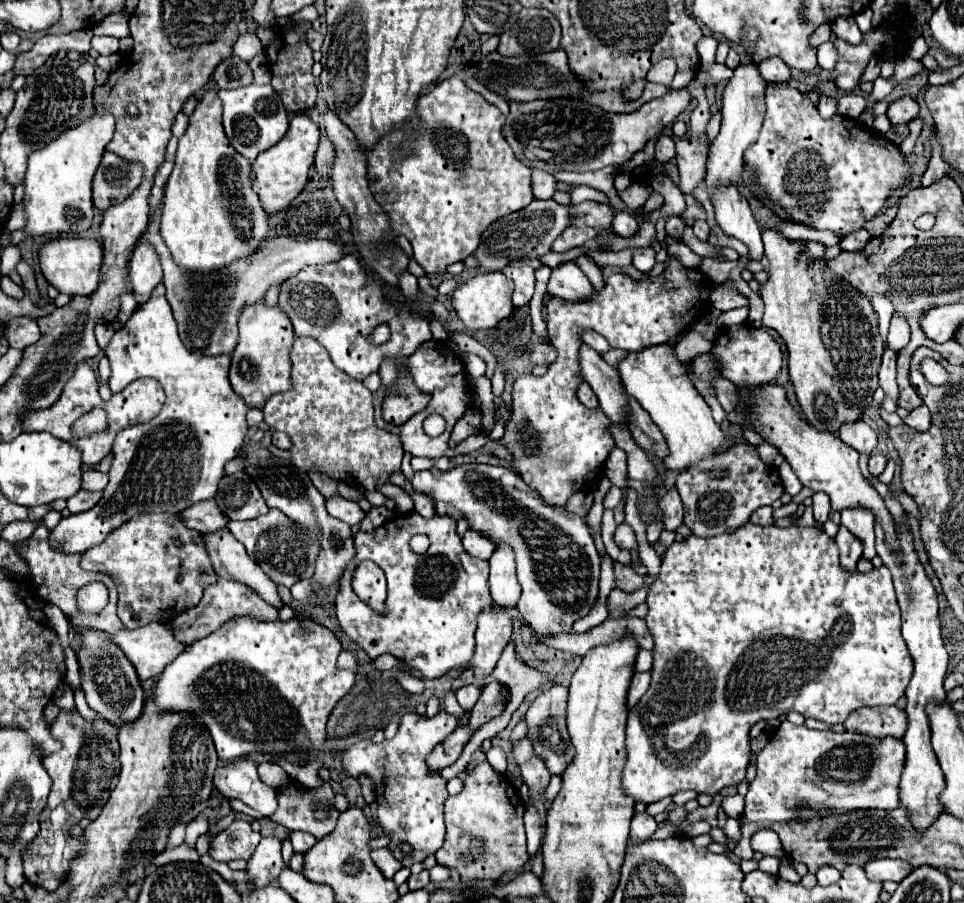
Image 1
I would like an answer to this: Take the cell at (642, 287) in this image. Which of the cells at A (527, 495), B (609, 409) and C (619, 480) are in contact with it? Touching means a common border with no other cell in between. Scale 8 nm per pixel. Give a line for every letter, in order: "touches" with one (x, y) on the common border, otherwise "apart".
A: touches (535, 489)
B: touches (579, 364)
C: touches (607, 458)

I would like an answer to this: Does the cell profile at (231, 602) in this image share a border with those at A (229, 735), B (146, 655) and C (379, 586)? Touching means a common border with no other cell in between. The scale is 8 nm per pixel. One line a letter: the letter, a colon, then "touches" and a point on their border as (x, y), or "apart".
A: touches (230, 619)
B: touches (175, 635)
C: apart

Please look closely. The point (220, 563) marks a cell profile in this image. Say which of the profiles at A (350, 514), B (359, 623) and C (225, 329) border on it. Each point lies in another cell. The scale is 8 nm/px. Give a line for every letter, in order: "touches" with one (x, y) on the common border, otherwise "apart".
A: apart
B: apart
C: apart

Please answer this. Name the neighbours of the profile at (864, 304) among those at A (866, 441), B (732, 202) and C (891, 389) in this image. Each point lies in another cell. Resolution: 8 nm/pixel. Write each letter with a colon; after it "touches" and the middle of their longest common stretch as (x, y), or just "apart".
A: touches (849, 423)
B: touches (762, 241)
C: touches (880, 365)

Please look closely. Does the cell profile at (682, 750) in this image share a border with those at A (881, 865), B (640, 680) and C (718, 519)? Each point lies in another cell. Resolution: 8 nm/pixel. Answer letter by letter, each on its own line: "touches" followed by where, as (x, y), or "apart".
A: apart
B: touches (645, 692)
C: touches (707, 537)

